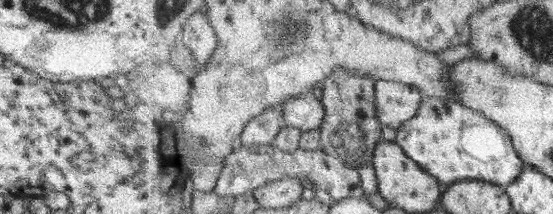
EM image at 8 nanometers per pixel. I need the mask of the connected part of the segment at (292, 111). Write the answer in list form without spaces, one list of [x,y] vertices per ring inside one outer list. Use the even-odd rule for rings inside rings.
[[[312,92],[298,94],[285,101],[282,108],[282,117],[286,126],[294,126],[304,131],[322,128],[325,122],[326,110],[322,101]]]

